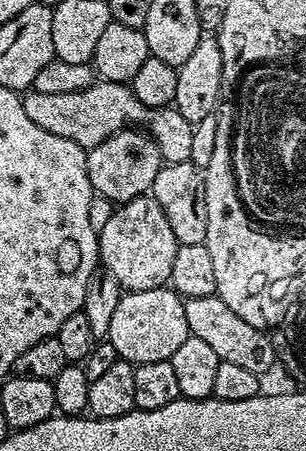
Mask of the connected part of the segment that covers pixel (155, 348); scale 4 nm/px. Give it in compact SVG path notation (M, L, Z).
M170 286L123 293L110 318L106 342L113 345L116 356L126 363L138 365L149 361L171 359L191 334L185 321L185 302Z

